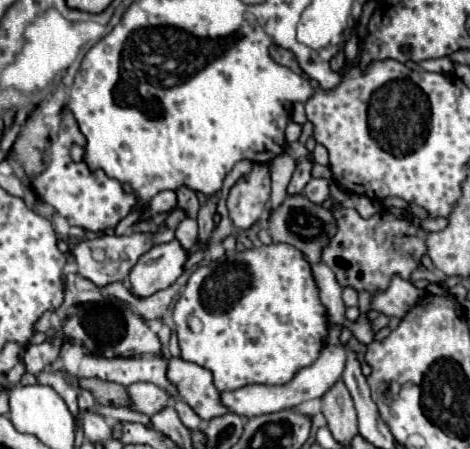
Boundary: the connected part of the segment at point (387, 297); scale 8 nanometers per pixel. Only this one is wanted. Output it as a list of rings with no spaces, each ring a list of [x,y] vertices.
[[[396,276],[396,280],[392,280],[388,292],[380,292],[380,296],[374,296],[370,306],[372,306],[372,310],[378,310],[380,314],[402,318],[414,304],[418,304],[418,300],[422,296],[424,296],[424,290],[414,288],[412,282],[400,280]]]

